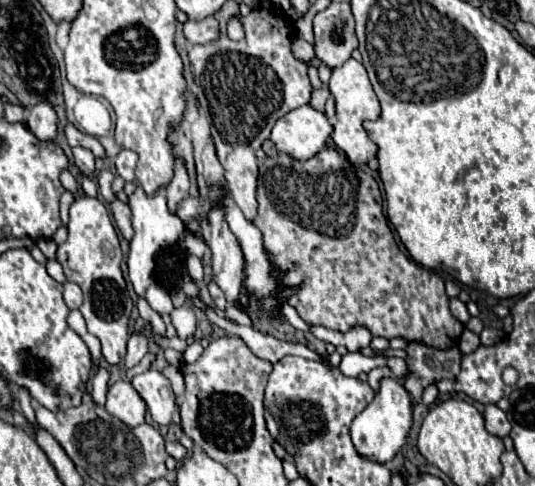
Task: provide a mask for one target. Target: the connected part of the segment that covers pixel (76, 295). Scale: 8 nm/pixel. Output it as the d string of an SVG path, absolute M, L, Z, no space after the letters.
M64 283L64 301L70 309L78 309L82 305L82 289L74 283Z

